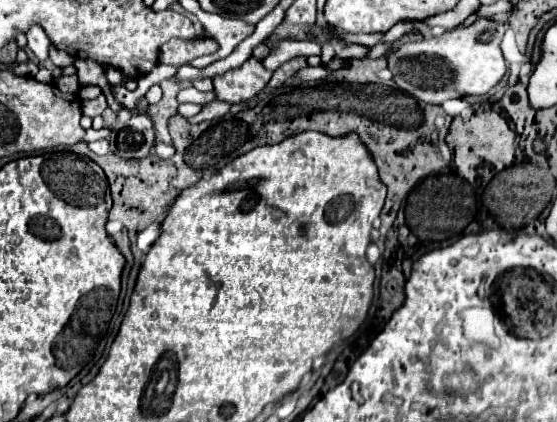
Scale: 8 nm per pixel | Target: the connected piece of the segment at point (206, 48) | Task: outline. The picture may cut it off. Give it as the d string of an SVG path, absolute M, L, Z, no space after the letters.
M201 37L201 39L193 39L193 41L171 39L161 47L159 63L181 67L187 61L191 61L195 57L201 57L201 55L215 53L217 49L219 49L219 45L217 45L217 41L213 37Z

